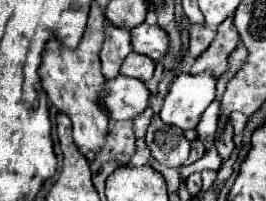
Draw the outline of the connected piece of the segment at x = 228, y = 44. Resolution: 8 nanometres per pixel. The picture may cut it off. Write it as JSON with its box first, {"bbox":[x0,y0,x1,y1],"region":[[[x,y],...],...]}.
{"bbox":[190,17,240,77],"region":[[[228,17],[220,27],[216,29],[216,37],[212,45],[194,61],[190,73],[202,73],[202,71],[212,71],[216,77],[220,77],[224,71],[228,71],[228,59],[230,53],[238,47],[240,35],[232,23],[232,17]]]}

